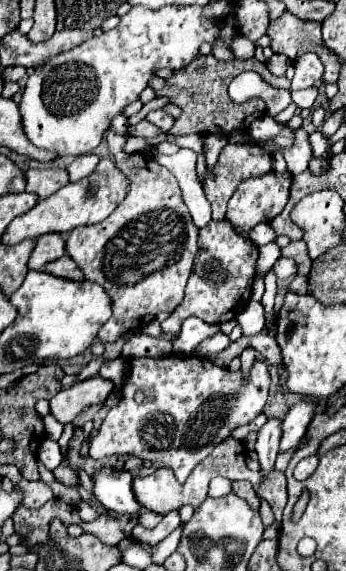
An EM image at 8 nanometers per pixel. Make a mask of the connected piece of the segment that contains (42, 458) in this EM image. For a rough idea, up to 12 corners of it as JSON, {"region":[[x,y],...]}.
{"region":[[45,438],[39,460],[47,470],[55,470],[63,460],[59,444]]}

